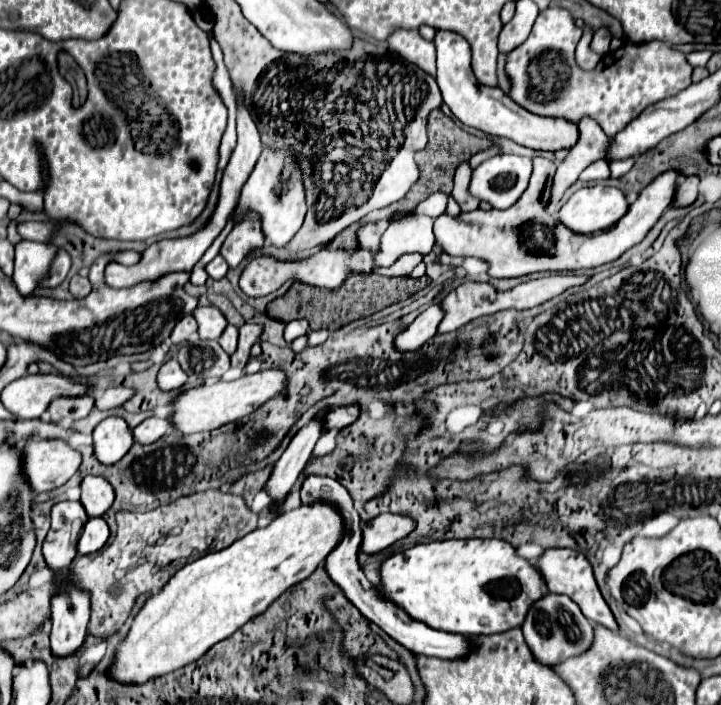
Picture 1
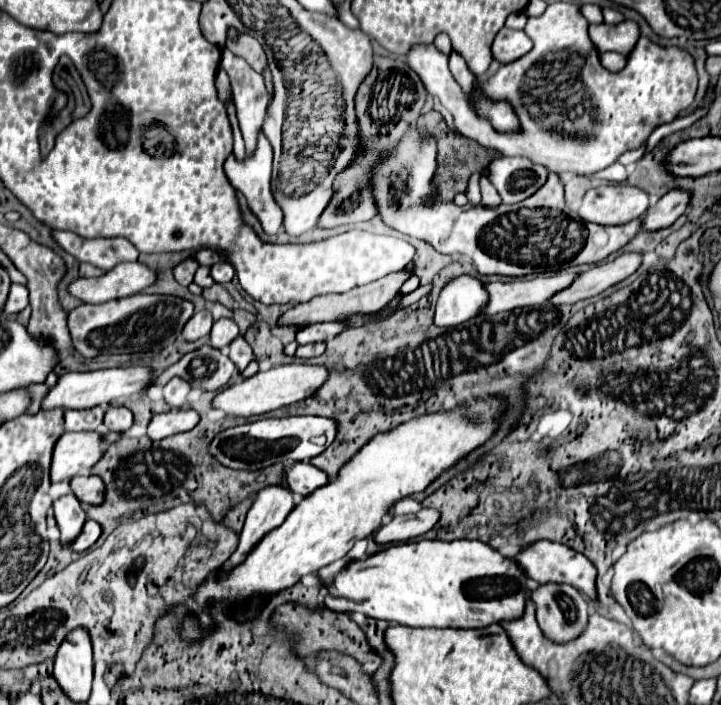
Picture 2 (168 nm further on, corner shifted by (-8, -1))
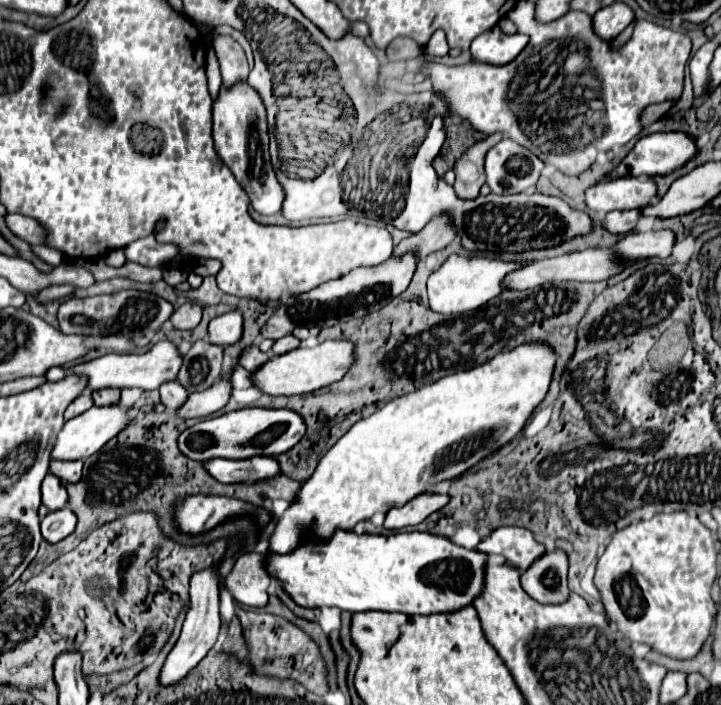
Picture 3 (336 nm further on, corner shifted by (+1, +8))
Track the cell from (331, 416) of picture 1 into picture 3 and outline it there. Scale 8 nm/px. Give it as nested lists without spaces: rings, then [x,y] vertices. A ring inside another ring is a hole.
[[[244,408],[222,416],[206,418],[178,436],[180,452],[190,460],[208,458],[230,458],[242,460],[252,456],[278,456],[288,452],[304,436],[304,420],[292,410],[266,410],[266,408]]]

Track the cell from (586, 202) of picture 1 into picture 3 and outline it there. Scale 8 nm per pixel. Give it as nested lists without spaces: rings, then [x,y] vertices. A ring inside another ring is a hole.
[[[648,176],[610,178],[586,190],[586,206],[600,216],[612,210],[638,210],[652,202],[658,188]]]

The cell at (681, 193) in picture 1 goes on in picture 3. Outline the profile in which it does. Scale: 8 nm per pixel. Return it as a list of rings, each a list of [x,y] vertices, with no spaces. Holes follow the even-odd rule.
[[[622,210],[622,212],[610,212],[602,220],[602,226],[612,234],[626,234],[632,232],[636,222],[640,218],[640,210]]]

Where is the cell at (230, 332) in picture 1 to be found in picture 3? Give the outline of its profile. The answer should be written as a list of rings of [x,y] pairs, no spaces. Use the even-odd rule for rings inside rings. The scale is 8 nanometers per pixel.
[[[248,346],[242,354],[240,354],[240,366],[244,366],[248,372],[256,372],[262,364],[266,364],[270,358],[268,354],[260,352],[256,346]]]

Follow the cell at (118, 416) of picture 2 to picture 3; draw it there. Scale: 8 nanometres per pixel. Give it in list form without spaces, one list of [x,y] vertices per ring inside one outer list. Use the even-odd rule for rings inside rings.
[[[102,388],[92,392],[92,400],[96,406],[110,406],[120,400],[120,390],[118,388]]]

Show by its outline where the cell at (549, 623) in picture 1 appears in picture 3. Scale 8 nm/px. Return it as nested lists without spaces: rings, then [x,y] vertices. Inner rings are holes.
[[[552,550],[542,554],[522,574],[522,588],[544,604],[560,604],[568,598],[568,556],[564,550]]]

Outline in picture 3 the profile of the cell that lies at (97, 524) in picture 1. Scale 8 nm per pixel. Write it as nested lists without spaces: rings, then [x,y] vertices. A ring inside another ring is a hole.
[[[60,508],[56,512],[50,512],[42,522],[42,538],[50,544],[60,542],[64,536],[68,536],[76,528],[76,516],[68,508]]]

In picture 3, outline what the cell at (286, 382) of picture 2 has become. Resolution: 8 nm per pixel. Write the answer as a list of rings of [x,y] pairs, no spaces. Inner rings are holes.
[[[326,340],[314,348],[296,348],[282,356],[274,356],[270,362],[262,366],[256,374],[252,374],[254,386],[260,388],[268,396],[294,396],[294,394],[310,394],[324,386],[330,386],[344,378],[344,374],[354,364],[354,344],[348,340]]]

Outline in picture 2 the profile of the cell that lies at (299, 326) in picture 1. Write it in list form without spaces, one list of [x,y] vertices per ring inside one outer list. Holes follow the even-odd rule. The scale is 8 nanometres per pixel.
[[[313,323],[313,325],[301,327],[301,331],[297,333],[297,343],[305,345],[305,343],[315,343],[315,341],[325,341],[345,329],[347,327],[343,323]]]

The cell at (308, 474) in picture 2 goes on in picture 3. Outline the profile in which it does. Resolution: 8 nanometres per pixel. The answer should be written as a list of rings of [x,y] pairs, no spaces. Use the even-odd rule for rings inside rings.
[[[212,458],[202,462],[204,470],[212,474],[222,484],[254,484],[262,478],[272,478],[280,474],[280,468],[276,466],[274,458],[246,458],[246,460],[224,460],[224,458]]]

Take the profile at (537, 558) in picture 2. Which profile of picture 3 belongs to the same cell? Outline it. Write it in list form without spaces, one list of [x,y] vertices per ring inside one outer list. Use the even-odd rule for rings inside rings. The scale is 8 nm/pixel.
[[[502,526],[492,530],[488,538],[476,546],[476,550],[484,554],[500,554],[522,572],[538,558],[538,554],[546,552],[546,548],[534,540],[530,530],[516,526]]]

